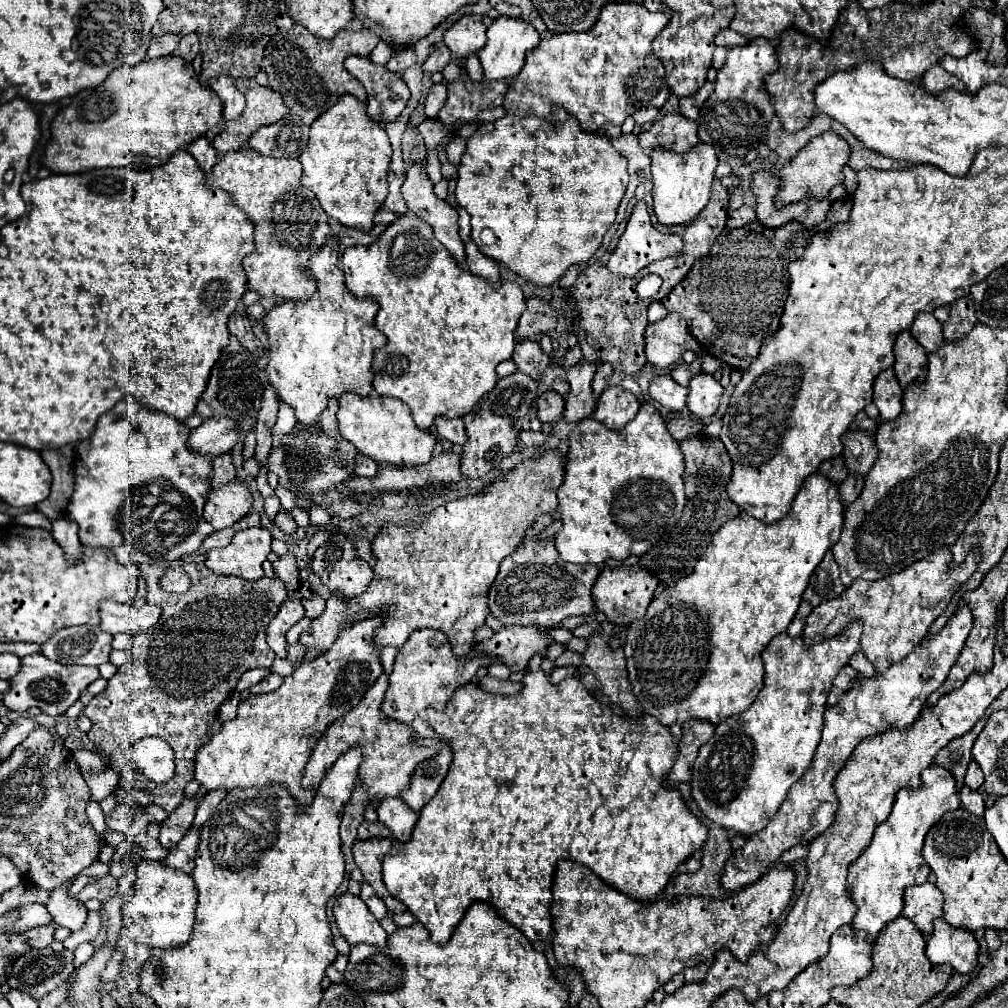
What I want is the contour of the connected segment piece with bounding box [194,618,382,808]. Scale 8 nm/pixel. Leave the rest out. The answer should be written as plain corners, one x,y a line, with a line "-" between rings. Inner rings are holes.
370,618
370,620
360,620
354,622
350,628
342,630
332,644
332,648
318,658
310,662
302,662
294,674
284,678
284,684
268,694
258,694
250,696
244,702
238,704
238,714
232,720
222,722
220,730
210,738
208,744
204,744
196,752
196,768
194,768
194,778
204,786
208,792
214,790
224,790
232,792
236,788
264,788
268,784
284,784
290,796
298,802
300,808
306,808
312,804
314,794
308,790
302,790
300,780
304,774
304,766
316,746
316,740
324,734
324,730
336,722
338,718
344,718
348,710
358,706
358,702
364,698
366,690
374,684
374,680
382,674
380,666
380,652
370,642
374,636
374,630
380,626
380,618

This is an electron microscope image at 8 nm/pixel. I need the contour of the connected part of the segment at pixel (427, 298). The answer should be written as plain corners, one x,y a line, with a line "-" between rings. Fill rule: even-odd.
400,216
392,226
386,228
386,232
380,236
380,240
376,240
372,246
352,246
352,248
346,248
346,252
342,254
342,272
346,276
346,288
356,294
356,296
362,296
362,298
374,298
378,302
379,310
375,318
376,328
380,328
380,332
386,334
388,342
384,348
376,350
376,356
374,356
374,390
380,394
380,396
392,396
392,398
398,398
402,400
404,404
410,406
410,412
412,412
412,418
416,422
418,428
422,430
432,430
434,428
434,420
438,416
442,418
462,418
486,392
490,392
496,382
498,382
498,374
496,374
496,366
504,360
510,360
512,358
512,350
514,350
514,330
516,330
516,324
518,324
518,318
524,310
524,294
522,294
522,288
516,286
514,282
500,282
498,286
470,274
468,270
460,268
456,264
456,260
450,256
450,252
434,238
432,230
430,230
430,224
426,224
424,220
420,218
414,218
414,216

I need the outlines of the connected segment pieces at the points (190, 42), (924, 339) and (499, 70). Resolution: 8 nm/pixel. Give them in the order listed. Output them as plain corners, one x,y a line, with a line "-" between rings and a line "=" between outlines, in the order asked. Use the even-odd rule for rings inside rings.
186,34
186,38
180,38
180,46
178,46
178,56
184,58
186,62
192,62
200,52
200,42
196,34
=
922,312
914,318
914,324
910,328
912,336
924,346
924,350
936,352
938,348
942,348
944,338
942,338
942,324
934,318
934,314
930,312
=
500,16
498,20
494,20
494,24
486,32
486,36
488,36
488,42
478,52
478,58
482,64
482,74
486,80
512,80
522,70
526,52
534,50
540,42
540,34
528,22
516,20
516,18
506,18
506,16

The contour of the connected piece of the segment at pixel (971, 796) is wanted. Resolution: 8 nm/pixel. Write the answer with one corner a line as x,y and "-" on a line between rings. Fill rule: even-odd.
962,786
962,790
960,790
960,802
962,802
962,806
968,812
972,812
976,816
982,816
984,814
984,798
982,798
980,792
970,790
968,786

